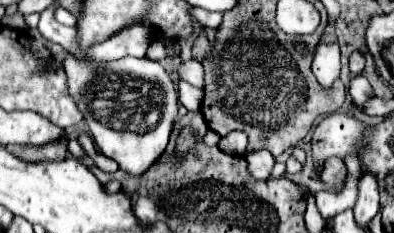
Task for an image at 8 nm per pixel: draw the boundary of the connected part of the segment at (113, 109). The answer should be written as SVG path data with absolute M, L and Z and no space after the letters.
M69 56L63 68L67 74L69 94L73 96L77 108L83 112L83 118L101 154L115 160L121 170L127 170L133 176L141 176L141 172L145 172L163 154L169 142L173 122L179 114L179 98L171 76L165 72L165 68L159 62L153 62L149 58L133 58L133 56L125 56L111 62L75 60Z

